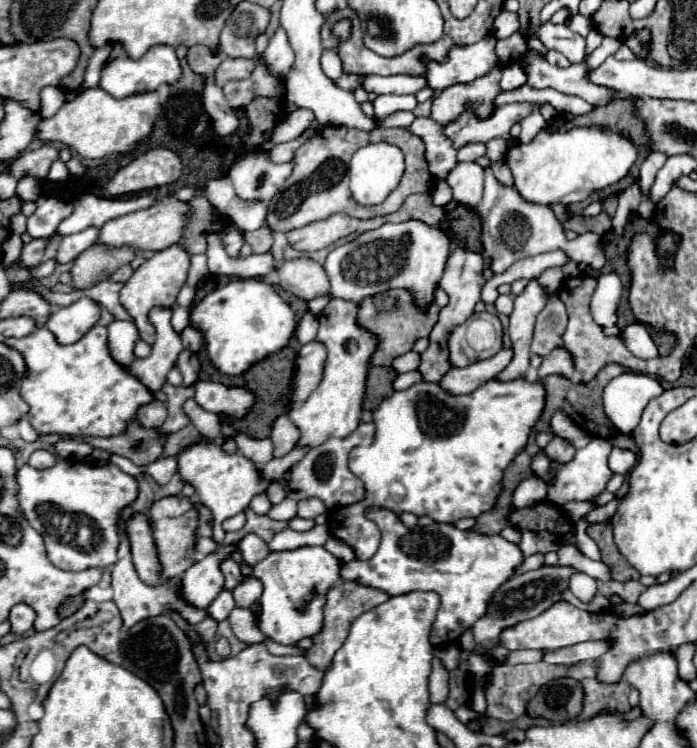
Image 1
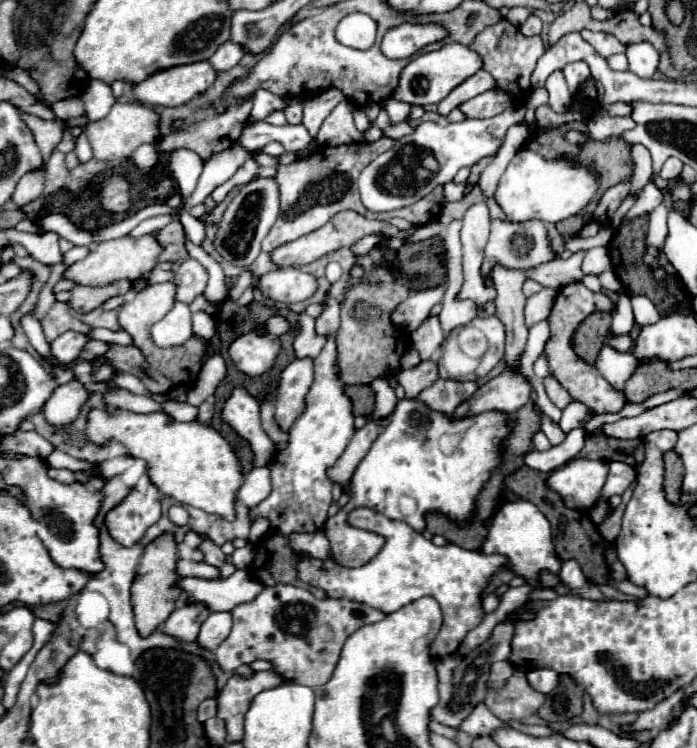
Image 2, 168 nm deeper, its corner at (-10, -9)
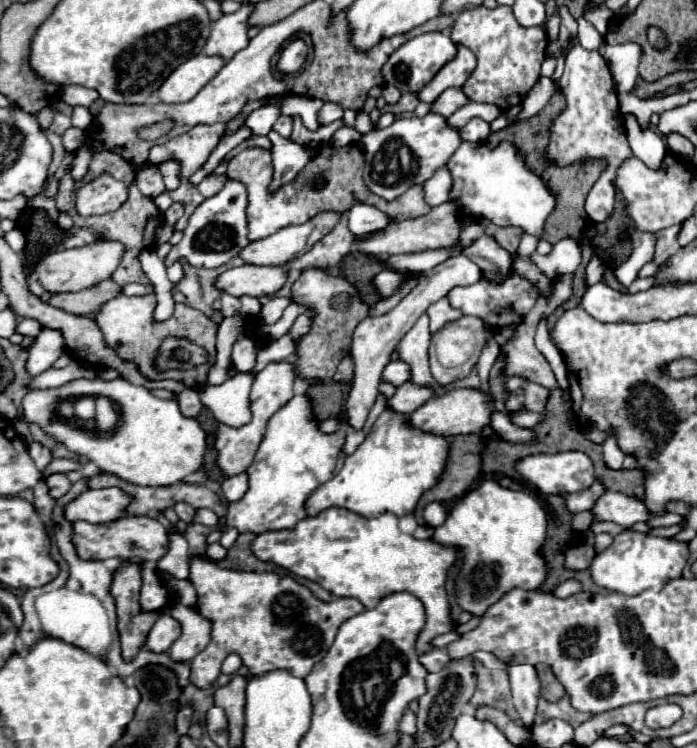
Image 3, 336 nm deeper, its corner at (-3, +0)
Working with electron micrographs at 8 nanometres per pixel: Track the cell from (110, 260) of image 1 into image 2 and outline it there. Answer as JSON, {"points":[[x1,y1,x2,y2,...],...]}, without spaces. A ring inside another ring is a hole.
{"points":[[114,281,102,287,88,287,88,285,76,285,72,289,72,297,70,297,70,305,78,311,78,313,88,313,96,307,100,307,106,299,114,297,114,295,124,295,128,293,132,287,132,281]]}

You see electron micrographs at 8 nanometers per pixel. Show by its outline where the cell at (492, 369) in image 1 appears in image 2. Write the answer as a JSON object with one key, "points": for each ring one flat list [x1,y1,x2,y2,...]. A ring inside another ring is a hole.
{"points":[[438,379,432,389,428,387,418,395,422,403,434,407,434,411,442,411,452,415,460,403,464,403,470,395,478,389,476,381,452,381,452,379]]}

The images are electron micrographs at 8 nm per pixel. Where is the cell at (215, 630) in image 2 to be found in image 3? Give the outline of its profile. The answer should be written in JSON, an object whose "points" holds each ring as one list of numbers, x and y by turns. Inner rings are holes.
{"points":[[183,604,169,606,163,612,177,618,183,626,181,636,169,648,171,660,173,662,191,662,207,646,207,642,209,642,207,626,211,626,211,622,203,622,203,618,199,618,197,610,191,610,189,606,183,606]]}

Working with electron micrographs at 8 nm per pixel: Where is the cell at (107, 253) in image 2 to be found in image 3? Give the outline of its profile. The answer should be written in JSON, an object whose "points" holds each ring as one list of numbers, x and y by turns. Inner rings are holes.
{"points":[[91,242,83,248,73,248,73,250,63,250,43,256,41,262,35,266,35,274,43,290,51,294,81,292,109,278,121,260,121,254,123,254,123,244,119,242]]}

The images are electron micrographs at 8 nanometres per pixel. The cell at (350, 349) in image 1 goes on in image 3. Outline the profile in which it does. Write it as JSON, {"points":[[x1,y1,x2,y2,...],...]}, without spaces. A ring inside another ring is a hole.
{"points":[[305,394,293,396,269,418,255,460,247,468,249,488,239,502,229,502,225,526,235,526,239,532,253,534,295,526,299,518,307,516,303,514,303,502,307,500,307,494,333,476,337,454,343,442,343,430,335,434,323,434,317,430,317,420,311,414,311,400]]}

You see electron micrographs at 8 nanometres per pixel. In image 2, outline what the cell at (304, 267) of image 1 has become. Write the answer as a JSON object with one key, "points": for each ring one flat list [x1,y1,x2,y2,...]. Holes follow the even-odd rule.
{"points":[[286,267,260,277,258,287,266,297,290,305,312,297,318,289,318,281,310,273,304,273,296,267]]}

